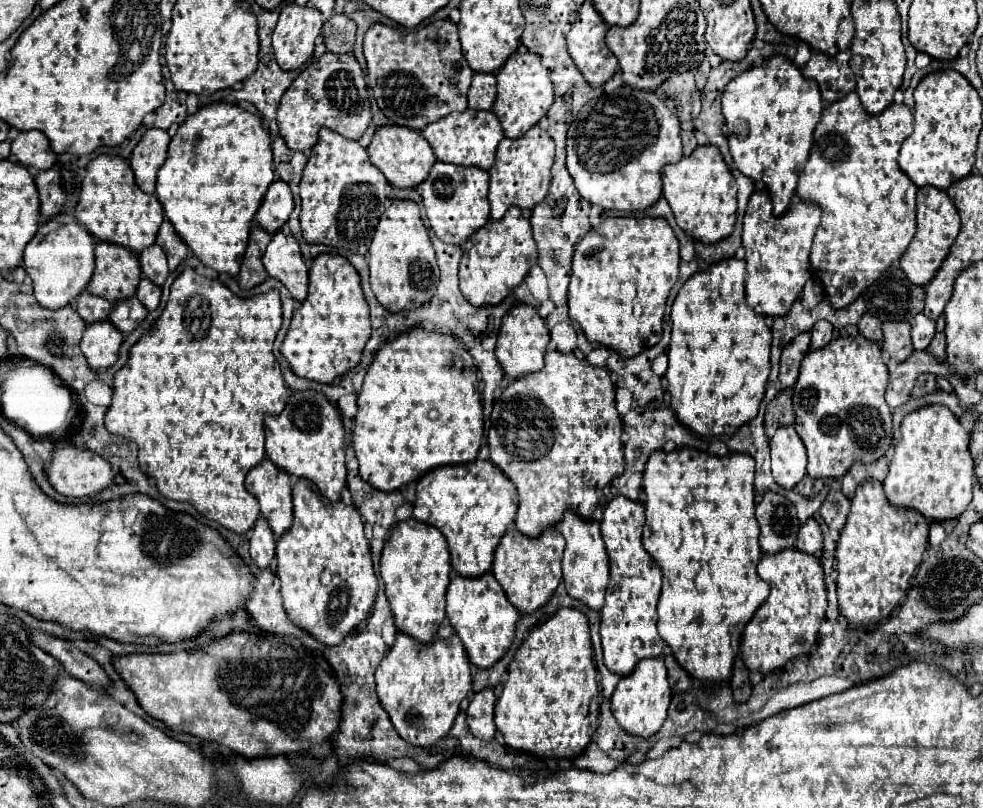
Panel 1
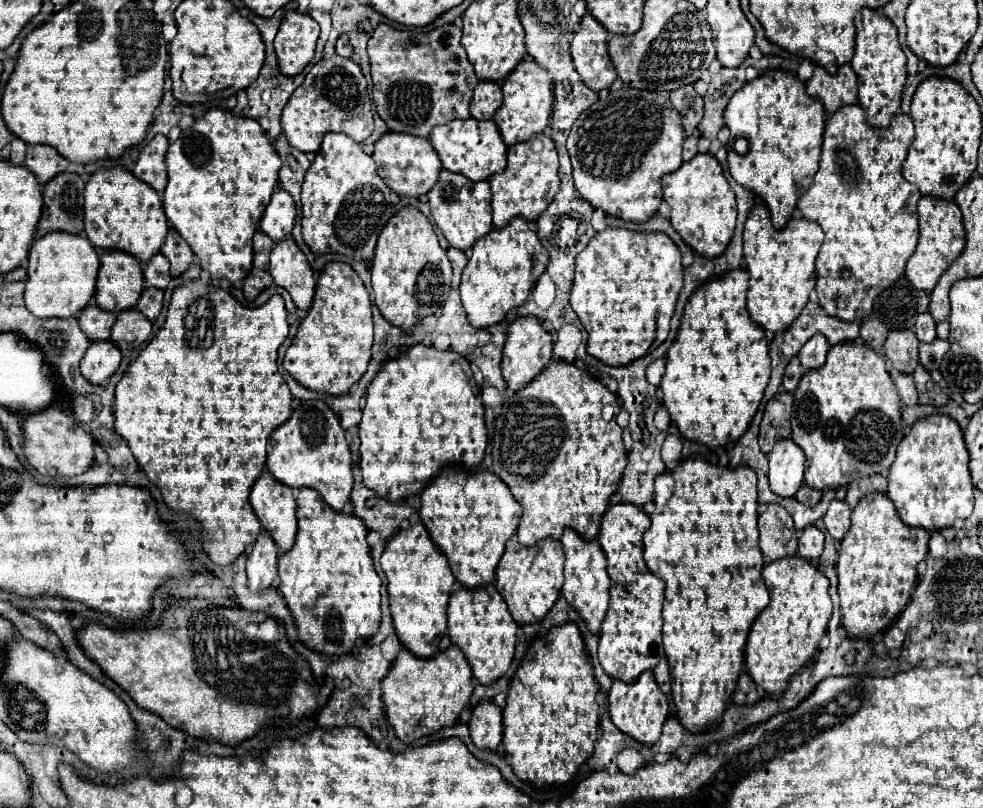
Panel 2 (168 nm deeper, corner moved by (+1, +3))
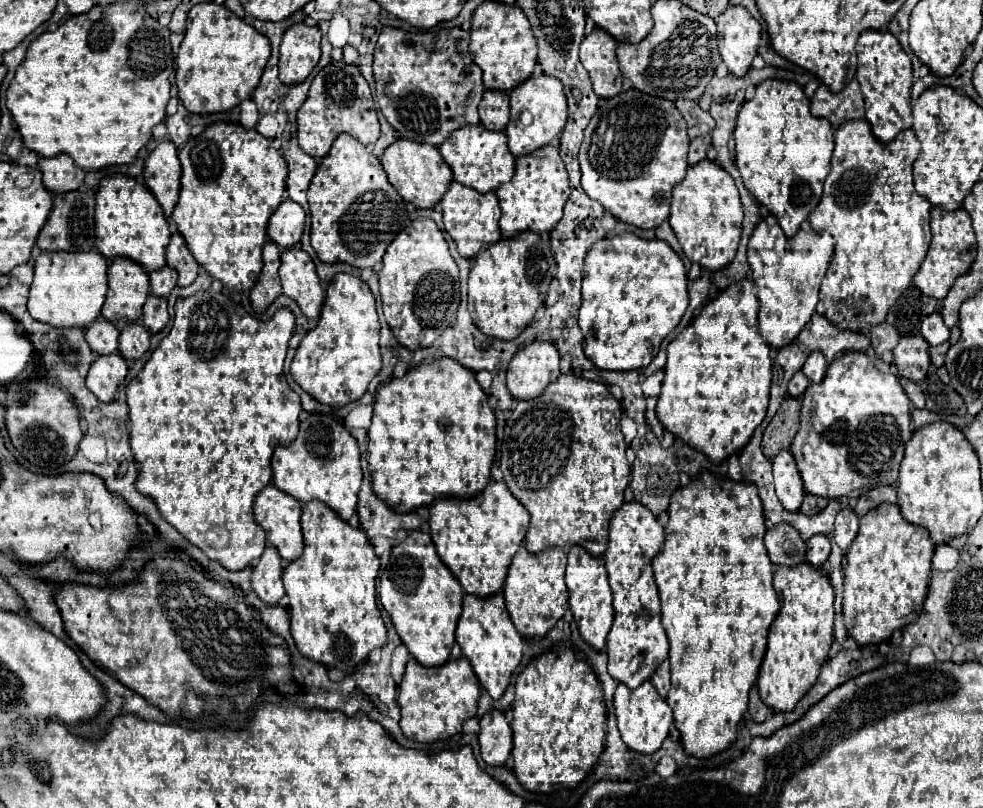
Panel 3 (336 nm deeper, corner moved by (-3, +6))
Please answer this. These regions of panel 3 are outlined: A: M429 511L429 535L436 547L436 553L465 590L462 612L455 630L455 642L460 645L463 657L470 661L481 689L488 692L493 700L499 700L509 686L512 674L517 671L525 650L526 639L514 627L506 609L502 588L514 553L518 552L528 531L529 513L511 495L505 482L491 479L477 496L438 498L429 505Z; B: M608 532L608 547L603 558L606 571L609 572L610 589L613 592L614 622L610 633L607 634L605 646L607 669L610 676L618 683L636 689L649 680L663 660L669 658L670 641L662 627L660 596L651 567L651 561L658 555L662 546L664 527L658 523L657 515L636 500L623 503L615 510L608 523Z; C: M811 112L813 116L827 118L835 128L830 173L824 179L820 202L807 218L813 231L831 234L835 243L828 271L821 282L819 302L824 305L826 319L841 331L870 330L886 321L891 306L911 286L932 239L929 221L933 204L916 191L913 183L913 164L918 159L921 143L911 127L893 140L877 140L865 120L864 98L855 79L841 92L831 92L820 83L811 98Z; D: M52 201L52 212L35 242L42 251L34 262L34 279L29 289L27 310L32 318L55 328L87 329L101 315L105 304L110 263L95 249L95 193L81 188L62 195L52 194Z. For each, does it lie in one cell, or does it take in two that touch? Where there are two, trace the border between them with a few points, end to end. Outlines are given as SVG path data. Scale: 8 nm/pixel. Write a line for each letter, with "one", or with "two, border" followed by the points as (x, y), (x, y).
A: two, border (501, 591), (487, 596), (465, 593)
B: one
C: two, border (864, 119), (847, 119), (836, 129)
D: two, border (94, 249), (68, 250), (42, 251)

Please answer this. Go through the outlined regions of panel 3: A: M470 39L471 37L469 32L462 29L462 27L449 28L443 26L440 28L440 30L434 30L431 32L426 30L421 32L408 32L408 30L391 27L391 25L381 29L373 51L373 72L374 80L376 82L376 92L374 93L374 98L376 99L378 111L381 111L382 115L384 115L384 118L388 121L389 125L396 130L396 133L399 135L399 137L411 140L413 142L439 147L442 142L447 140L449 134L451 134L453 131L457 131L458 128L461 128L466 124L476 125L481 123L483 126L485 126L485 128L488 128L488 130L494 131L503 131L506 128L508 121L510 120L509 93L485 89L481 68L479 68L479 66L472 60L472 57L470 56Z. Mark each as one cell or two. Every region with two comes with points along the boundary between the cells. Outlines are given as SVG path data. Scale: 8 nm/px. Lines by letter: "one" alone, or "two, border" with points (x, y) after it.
A: two, border (485, 89), (477, 106), (480, 122)

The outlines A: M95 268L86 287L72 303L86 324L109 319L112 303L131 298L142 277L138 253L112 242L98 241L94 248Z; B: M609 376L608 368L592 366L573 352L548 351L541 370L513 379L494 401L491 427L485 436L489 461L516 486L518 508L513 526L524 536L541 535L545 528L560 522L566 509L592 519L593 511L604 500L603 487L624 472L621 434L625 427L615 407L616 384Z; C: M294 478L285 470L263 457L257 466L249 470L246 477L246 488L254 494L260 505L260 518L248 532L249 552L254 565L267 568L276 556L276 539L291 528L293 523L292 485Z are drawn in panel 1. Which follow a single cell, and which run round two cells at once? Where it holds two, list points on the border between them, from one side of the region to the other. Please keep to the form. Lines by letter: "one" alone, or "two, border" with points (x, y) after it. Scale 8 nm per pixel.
A: two, border (85, 291), (104, 297), (111, 303)
B: one
C: two, border (260, 515), (265, 518), (276, 538)

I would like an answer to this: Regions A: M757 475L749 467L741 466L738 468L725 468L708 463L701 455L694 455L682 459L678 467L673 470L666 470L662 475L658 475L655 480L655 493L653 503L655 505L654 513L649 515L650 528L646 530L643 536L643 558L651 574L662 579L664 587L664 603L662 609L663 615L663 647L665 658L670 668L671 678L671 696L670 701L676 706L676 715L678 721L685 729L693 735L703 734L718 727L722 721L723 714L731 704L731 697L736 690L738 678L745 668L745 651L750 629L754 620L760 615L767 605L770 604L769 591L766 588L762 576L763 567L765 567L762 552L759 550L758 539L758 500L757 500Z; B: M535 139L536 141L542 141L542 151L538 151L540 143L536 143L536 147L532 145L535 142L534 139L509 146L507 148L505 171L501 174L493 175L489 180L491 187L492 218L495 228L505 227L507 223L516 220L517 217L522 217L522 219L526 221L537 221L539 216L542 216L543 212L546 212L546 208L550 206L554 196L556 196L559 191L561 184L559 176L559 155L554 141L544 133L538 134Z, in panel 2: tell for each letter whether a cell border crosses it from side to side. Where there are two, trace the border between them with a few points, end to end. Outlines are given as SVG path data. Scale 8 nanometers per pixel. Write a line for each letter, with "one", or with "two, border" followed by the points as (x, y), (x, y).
A: one
B: one

